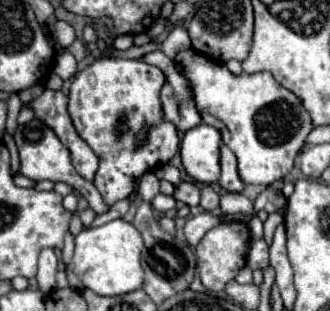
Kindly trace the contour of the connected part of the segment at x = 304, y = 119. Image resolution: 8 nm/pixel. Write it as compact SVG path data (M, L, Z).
M192 49L178 53L174 61L176 69L188 79L188 89L196 101L202 123L216 127L222 133L222 141L238 157L240 179L252 185L272 185L286 177L314 127L298 97L278 85L266 71L232 75L224 63L210 61L210 57L202 57Z

